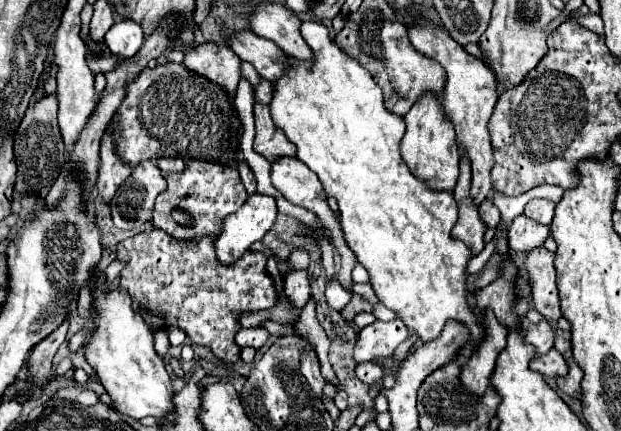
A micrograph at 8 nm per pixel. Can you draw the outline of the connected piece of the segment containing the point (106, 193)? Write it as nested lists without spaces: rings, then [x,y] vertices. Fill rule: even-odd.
[[[109,130],[105,138],[101,140],[101,164],[99,164],[99,178],[97,178],[97,194],[103,198],[105,204],[111,202],[117,188],[125,182],[125,178],[131,174],[131,166],[121,162],[113,152],[113,140],[109,136]]]

